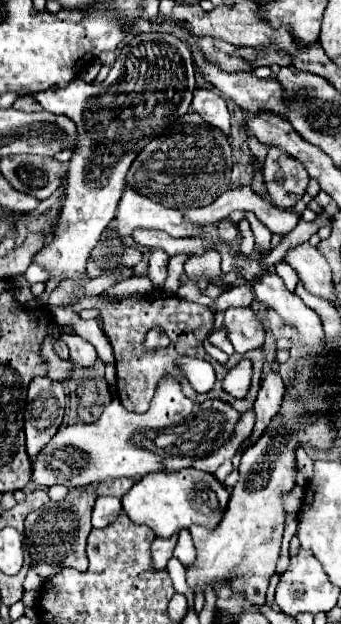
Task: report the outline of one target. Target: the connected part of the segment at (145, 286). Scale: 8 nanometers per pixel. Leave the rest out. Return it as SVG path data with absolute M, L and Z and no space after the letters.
M131 276L131 278L125 278L121 280L119 284L113 284L111 288L107 288L101 296L109 298L109 300L121 300L125 296L143 296L143 294L151 294L153 292L153 284L151 280L145 276L145 278L137 278L137 276Z

